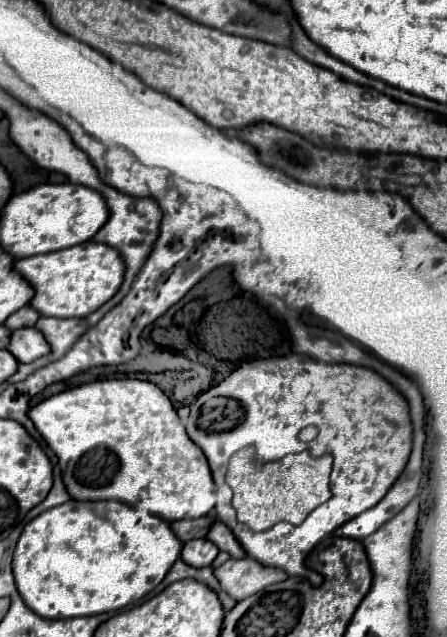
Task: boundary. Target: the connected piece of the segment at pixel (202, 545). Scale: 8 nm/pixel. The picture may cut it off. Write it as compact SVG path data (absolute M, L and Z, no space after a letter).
M201 538L201 540L191 540L189 544L183 546L181 550L181 558L185 564L193 566L193 568L205 568L205 566L211 566L213 560L217 558L219 554L219 548L207 540L207 538Z

